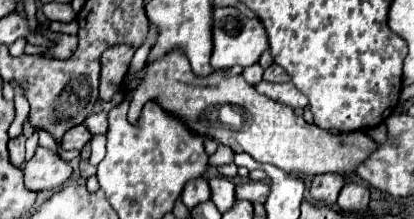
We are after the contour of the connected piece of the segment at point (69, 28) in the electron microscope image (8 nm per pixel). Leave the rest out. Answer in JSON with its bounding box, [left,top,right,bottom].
[50,21,78,35]

